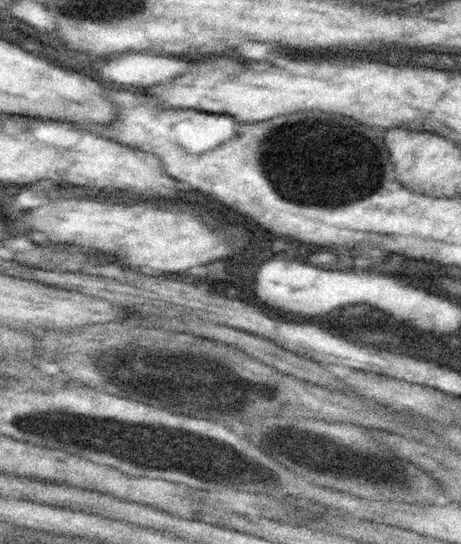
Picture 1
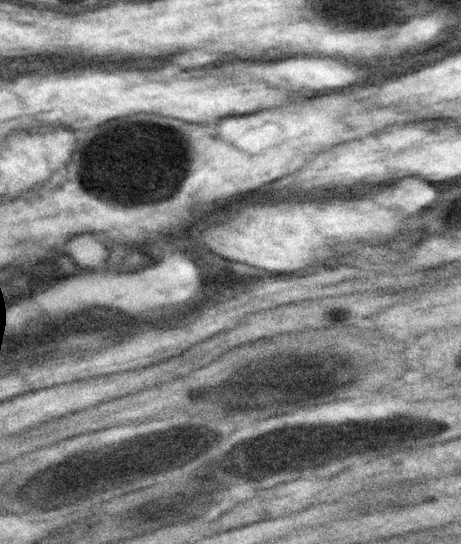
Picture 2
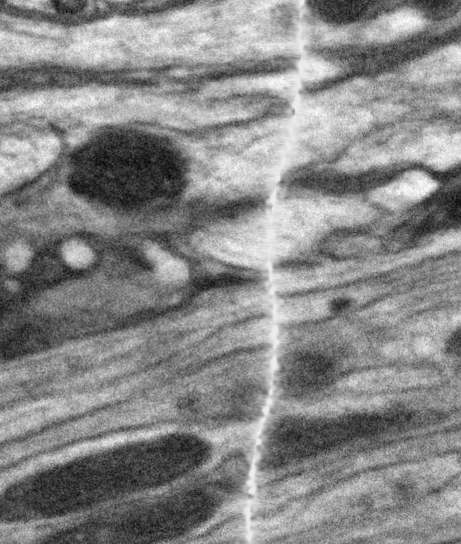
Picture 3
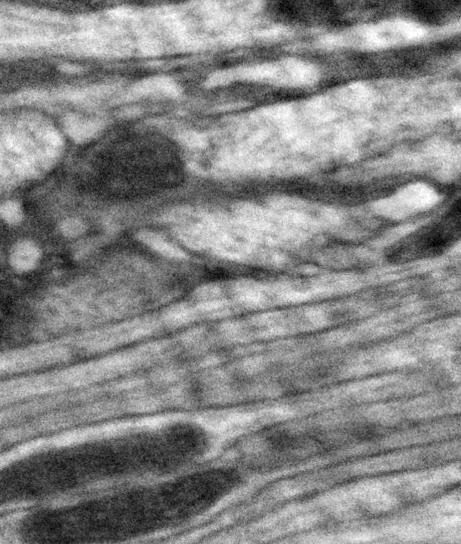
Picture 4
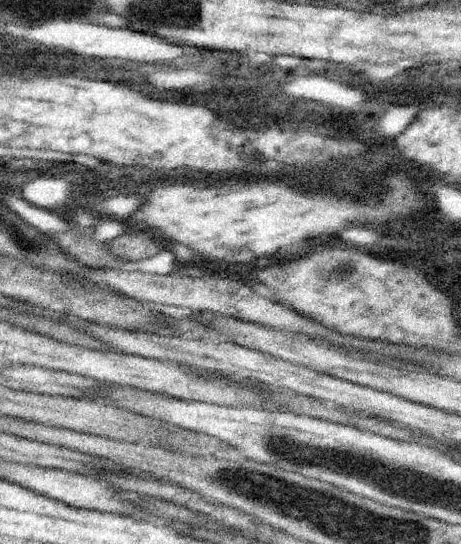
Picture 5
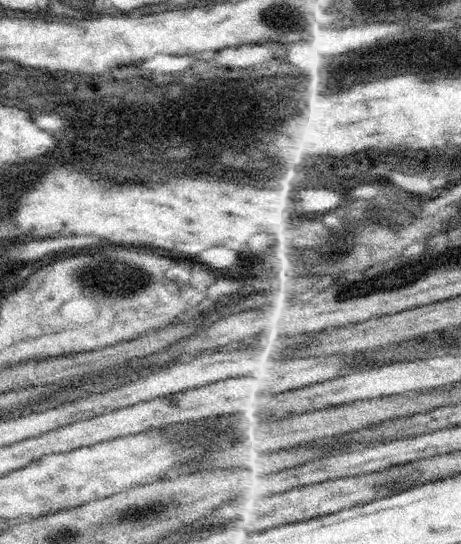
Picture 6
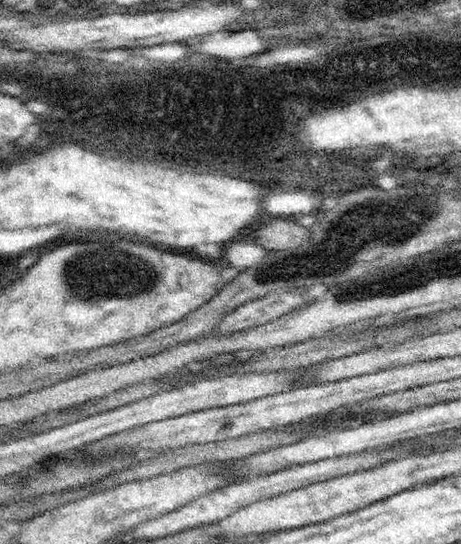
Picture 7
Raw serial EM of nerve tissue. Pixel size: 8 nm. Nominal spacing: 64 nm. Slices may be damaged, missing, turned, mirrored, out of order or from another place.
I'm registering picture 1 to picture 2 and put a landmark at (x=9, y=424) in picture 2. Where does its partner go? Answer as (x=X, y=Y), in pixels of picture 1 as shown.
(x=448, y=417)

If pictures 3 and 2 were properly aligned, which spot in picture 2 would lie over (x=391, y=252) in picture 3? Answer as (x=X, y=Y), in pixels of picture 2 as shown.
(x=389, y=262)

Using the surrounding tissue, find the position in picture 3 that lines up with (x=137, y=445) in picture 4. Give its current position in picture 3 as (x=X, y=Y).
(x=134, y=458)

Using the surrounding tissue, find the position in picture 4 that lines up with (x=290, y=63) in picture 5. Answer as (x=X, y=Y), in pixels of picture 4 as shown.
(x=174, y=63)

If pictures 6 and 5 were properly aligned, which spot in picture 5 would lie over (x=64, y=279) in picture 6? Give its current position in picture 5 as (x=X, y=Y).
(x=395, y=274)

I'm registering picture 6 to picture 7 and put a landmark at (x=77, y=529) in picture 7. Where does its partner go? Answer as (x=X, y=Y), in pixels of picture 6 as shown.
(x=71, y=538)

